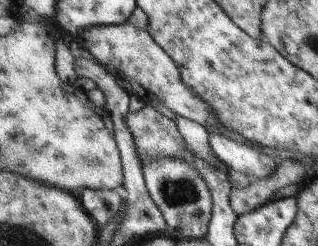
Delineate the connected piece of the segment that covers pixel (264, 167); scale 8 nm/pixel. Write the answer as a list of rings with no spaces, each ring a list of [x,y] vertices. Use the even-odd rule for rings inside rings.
[[[212,132],[209,144],[220,162],[226,164],[232,171],[245,173],[249,178],[262,179],[271,176],[278,167],[278,158],[270,157],[252,149],[249,145],[232,141],[224,135]]]

